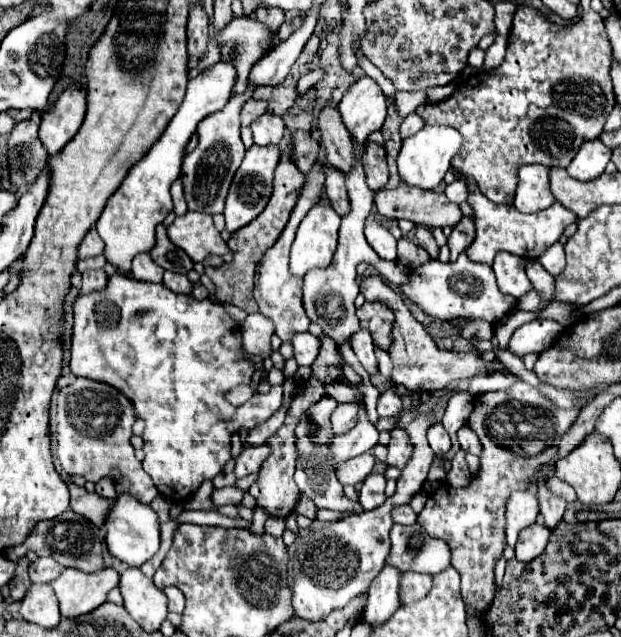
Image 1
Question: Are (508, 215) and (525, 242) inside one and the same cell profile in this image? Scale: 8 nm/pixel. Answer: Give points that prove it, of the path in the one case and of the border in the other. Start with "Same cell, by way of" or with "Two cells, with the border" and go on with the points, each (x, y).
Same cell, by way of (519, 228)

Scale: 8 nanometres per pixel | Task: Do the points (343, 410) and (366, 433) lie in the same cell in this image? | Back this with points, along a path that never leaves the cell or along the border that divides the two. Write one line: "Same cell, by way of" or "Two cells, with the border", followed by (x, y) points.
Two cells, with the border (335, 435), (345, 434), (346, 432), (352, 430), (352, 428), (355, 428), (355, 423), (358, 423), (359, 409), (362, 407)

